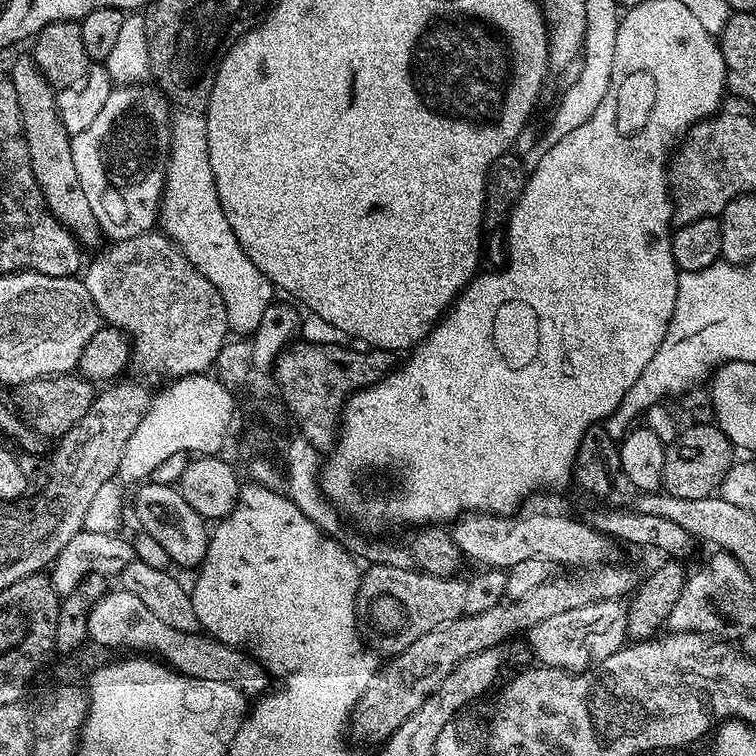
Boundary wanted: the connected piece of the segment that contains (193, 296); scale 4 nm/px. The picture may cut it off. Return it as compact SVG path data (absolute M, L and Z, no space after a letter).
M153 230L143 232L134 238L126 238L118 240L107 245L103 250L97 251L96 256L92 260L92 265L85 267L82 272L82 279L86 290L90 294L90 298L94 298L94 306L100 312L101 321L107 322L113 328L121 328L122 331L128 333L132 342L132 359L131 367L137 368L144 376L180 376L179 378L196 378L215 365L219 351L222 350L224 344L229 339L230 329L228 319L226 318L226 306L222 302L222 294L218 294L218 290L213 284L202 275L202 273L188 261L186 254L181 250L170 237L165 236L163 231Z

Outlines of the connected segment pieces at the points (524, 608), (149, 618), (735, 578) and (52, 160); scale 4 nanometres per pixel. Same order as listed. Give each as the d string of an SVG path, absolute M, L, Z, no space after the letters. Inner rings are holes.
M605 562L591 570L568 574L572 576L541 579L540 585L530 590L530 594L522 594L522 598L508 598L490 606L490 610L482 610L482 614L462 615L450 622L442 622L442 626L434 626L430 634L422 634L418 642L406 646L406 650L377 667L352 711L350 732L368 744L383 745L394 730L398 730L398 726L402 726L402 722L406 722L406 718L410 718L410 714L414 714L414 710L418 710L418 706L422 706L422 702L426 702L442 682L446 682L454 666L470 658L470 654L503 645L554 614L578 610L578 606L590 606L599 600L620 600L635 593L638 587L635 570L624 564L612 563Z
M110 590L97 602L94 610L90 610L88 640L101 644L104 648L143 650L183 676L229 684L248 698L259 697L270 688L269 673L251 655L199 631L183 632L174 630L174 626L166 626L166 622L162 622L162 618L158 618L158 614L154 614L154 610L146 606L146 602L142 602L142 598L123 590Z
M715 551L708 564L698 572L692 573L685 579L678 601L674 602L673 609L667 616L666 626L670 632L698 632L708 635L736 638L743 635L754 626L752 620L752 588L754 582L748 576L748 572L728 552ZM724 600L734 604L734 610L723 604Z
M28 54L17 55L10 78L14 82L14 91L18 93L22 130L26 146L30 150L30 170L34 170L34 178L38 182L45 208L62 222L62 226L76 235L77 242L85 249L99 249L100 240L102 241L100 223L98 218L94 218L94 210L82 191L81 180L78 179L78 169L74 166L72 153L72 136L66 126L62 126L62 118L58 114L57 89L52 87L52 83L45 78L42 70L38 70L36 61Z

